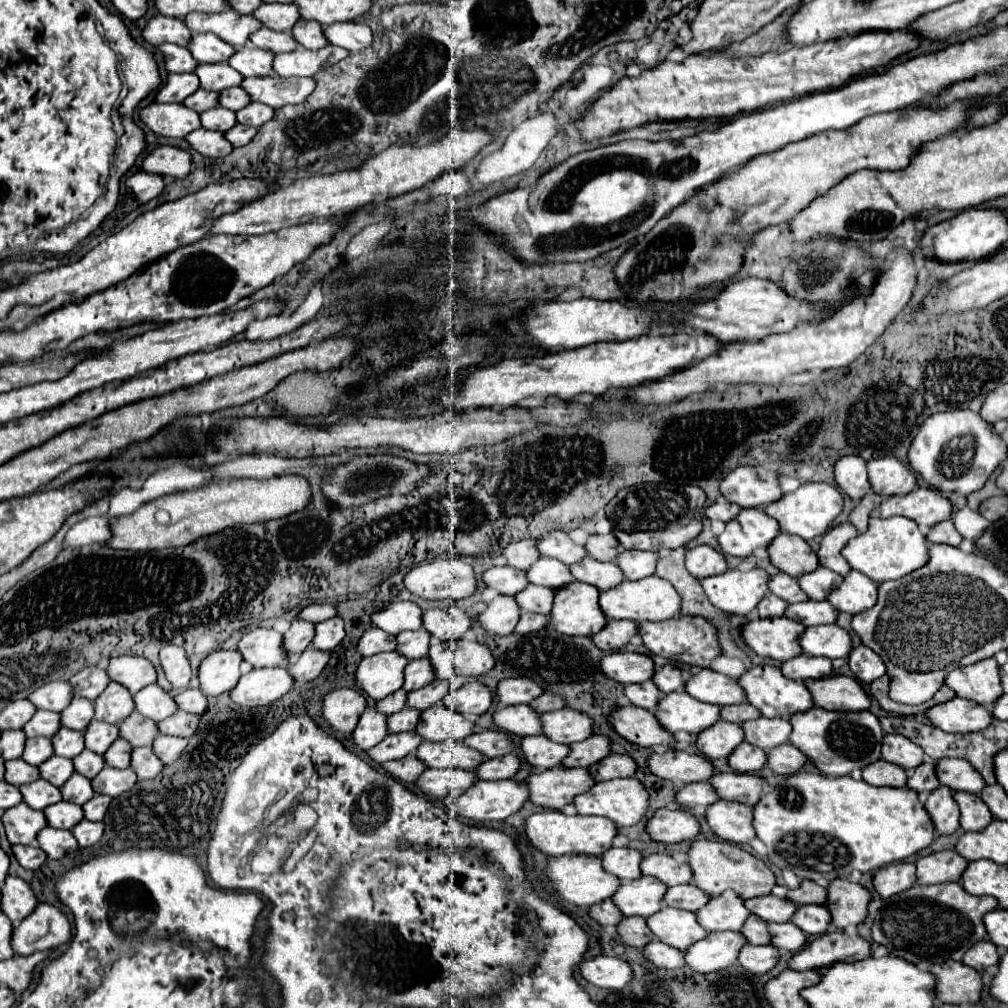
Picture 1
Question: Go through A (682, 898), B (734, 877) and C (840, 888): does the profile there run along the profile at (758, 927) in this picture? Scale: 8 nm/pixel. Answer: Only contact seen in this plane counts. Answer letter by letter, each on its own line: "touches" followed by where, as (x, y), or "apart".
A: apart
B: apart
C: apart

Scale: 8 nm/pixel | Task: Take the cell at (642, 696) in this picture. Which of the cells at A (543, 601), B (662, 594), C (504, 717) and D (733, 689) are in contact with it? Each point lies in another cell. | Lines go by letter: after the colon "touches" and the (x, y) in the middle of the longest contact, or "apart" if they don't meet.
A: apart
B: apart
C: apart
D: apart

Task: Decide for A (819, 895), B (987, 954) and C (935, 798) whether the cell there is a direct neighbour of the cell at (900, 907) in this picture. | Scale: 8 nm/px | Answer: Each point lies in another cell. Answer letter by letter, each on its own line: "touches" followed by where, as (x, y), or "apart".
A: apart
B: touches (972, 946)
C: apart

